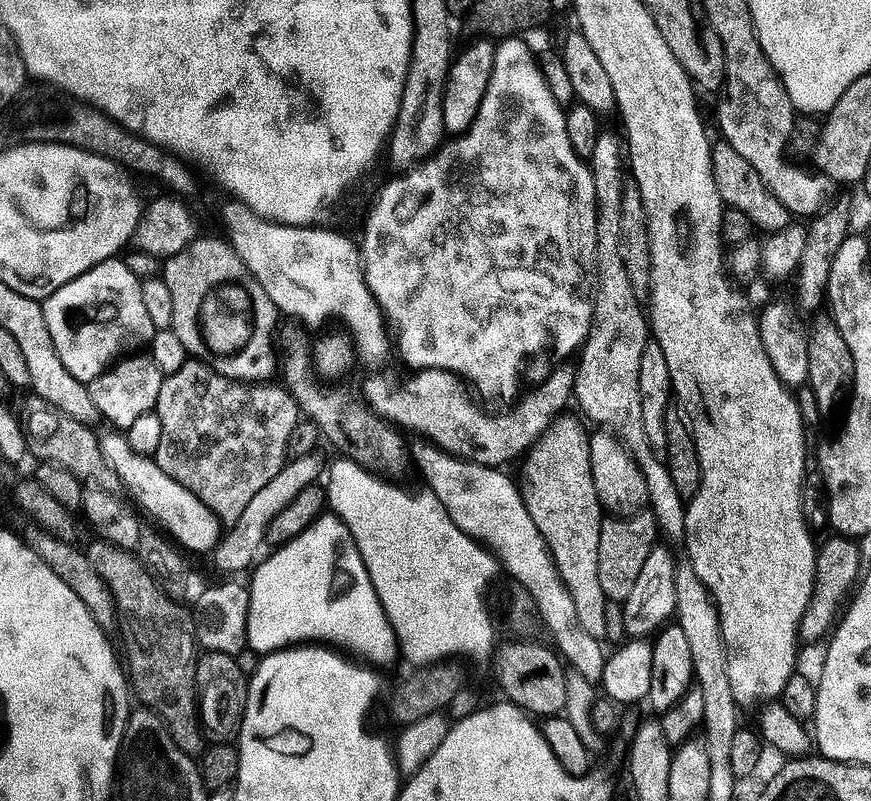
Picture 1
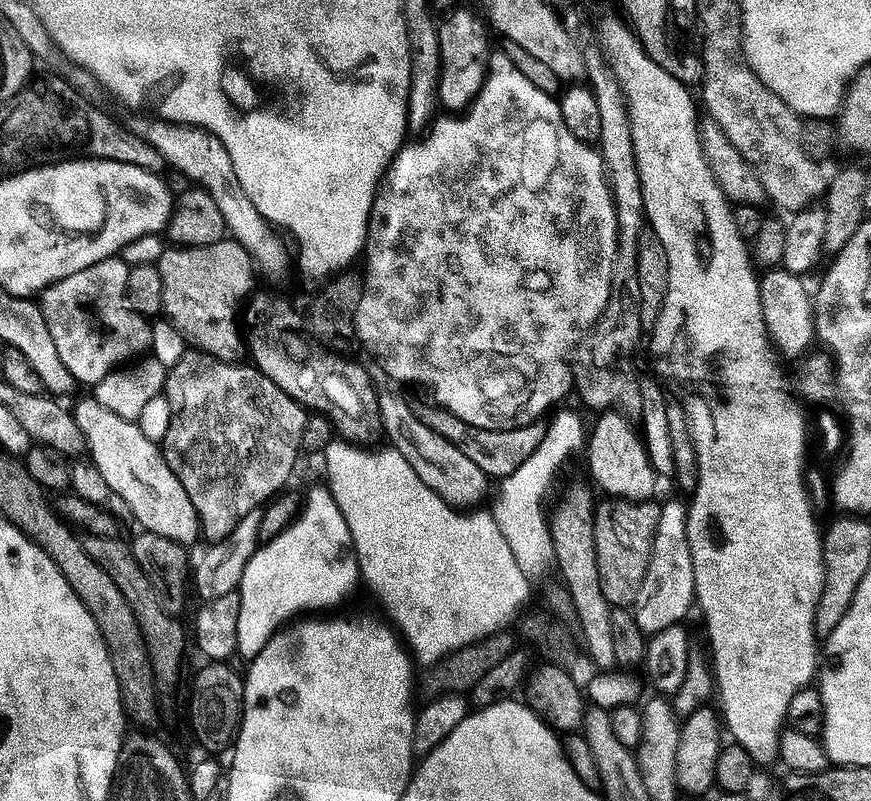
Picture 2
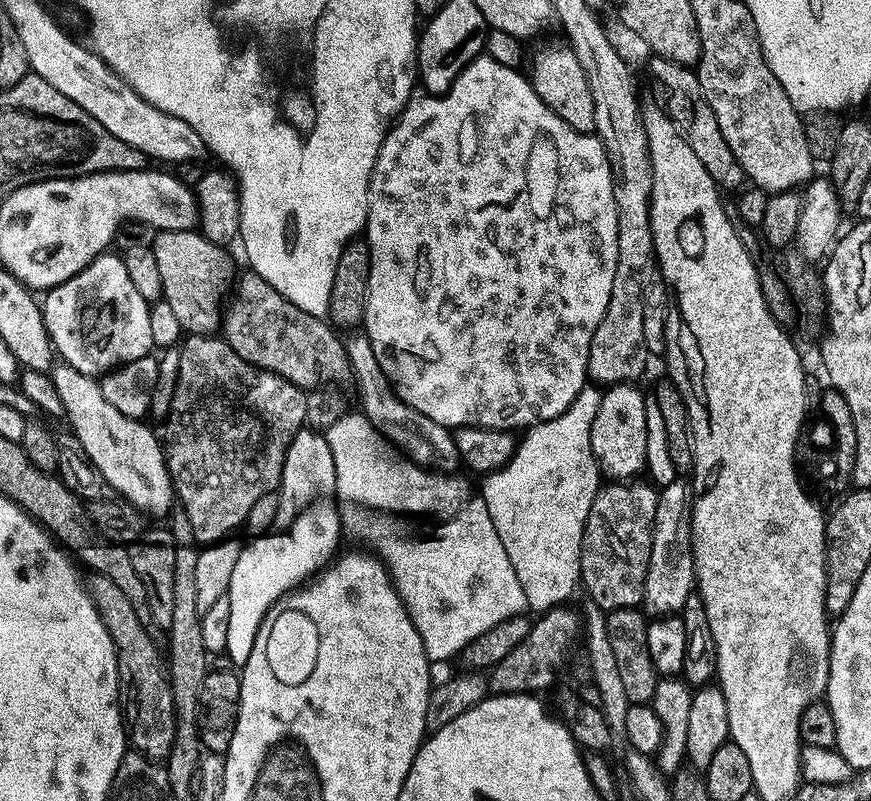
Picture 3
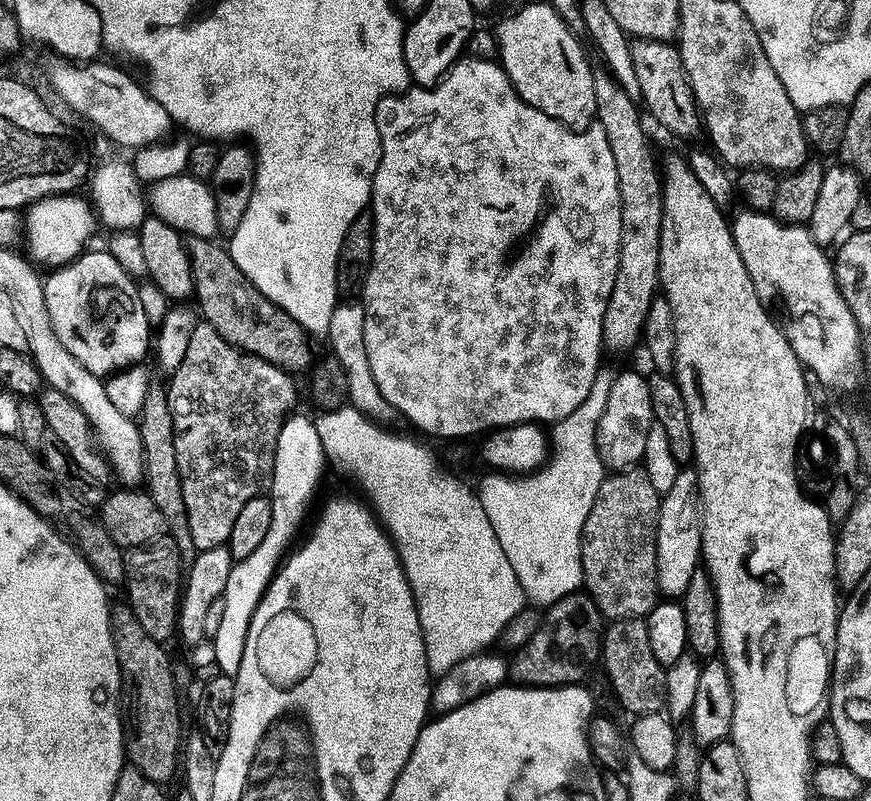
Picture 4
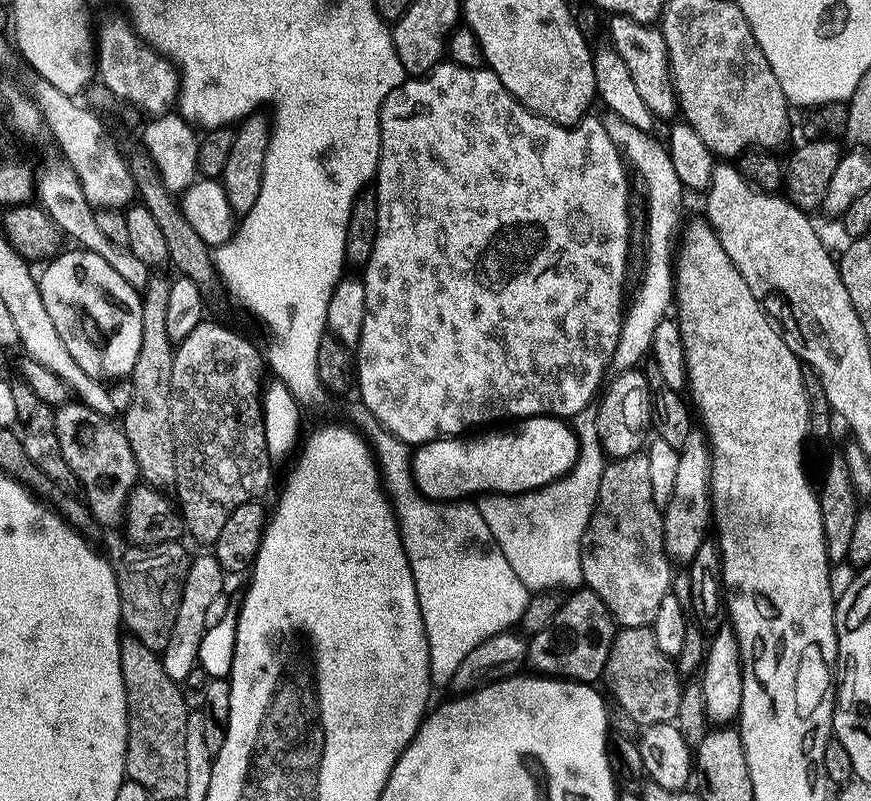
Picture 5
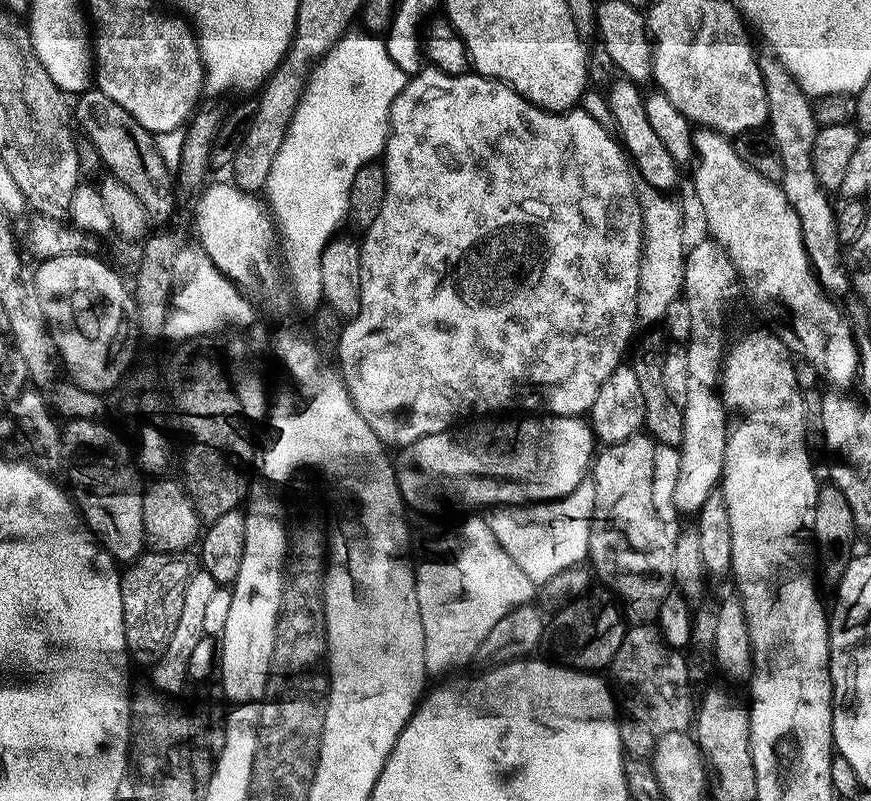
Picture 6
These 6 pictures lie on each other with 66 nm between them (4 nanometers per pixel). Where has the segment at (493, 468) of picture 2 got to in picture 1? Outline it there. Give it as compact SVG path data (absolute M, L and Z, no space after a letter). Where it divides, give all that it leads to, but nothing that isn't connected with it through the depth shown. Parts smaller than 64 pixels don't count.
M571 367L560 368L541 388L528 397L525 395L515 405L517 408L513 412L505 416L487 416L460 393L461 385L453 382L449 373L420 370L409 376L412 377L401 388L395 388L384 376L370 377L364 384L365 390L372 392L370 407L389 424L399 426L405 433L417 432L420 435L417 437L435 444L443 452L459 456L462 460L472 460L487 468L499 469L508 466L504 464L514 463L516 459L519 461L532 451L557 416L567 409L564 407L568 400L570 404L570 393L576 386L575 371Z

